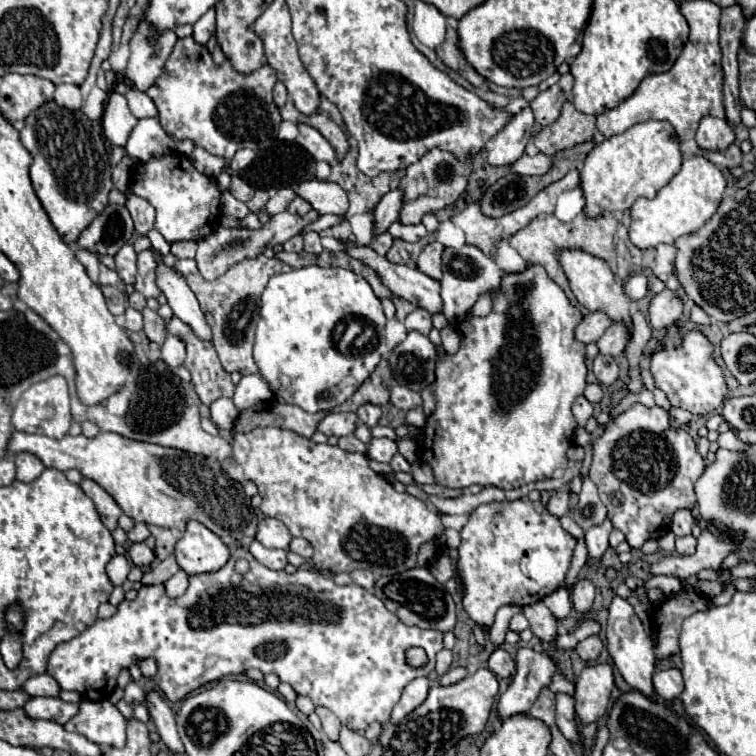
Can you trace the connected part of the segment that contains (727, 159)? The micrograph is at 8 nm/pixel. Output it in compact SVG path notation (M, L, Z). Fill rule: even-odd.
M731 144L725 150L701 150L699 148L697 154L705 156L707 160L711 160L713 164L723 166L723 168L735 168L735 166L741 164L741 158L743 158L743 154L741 154L737 144Z

